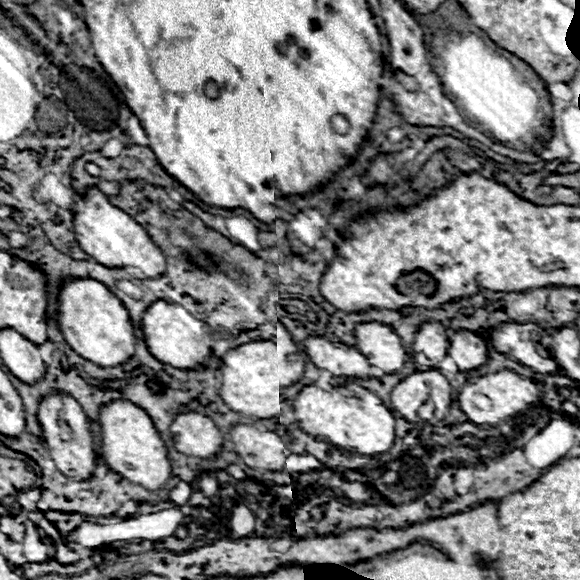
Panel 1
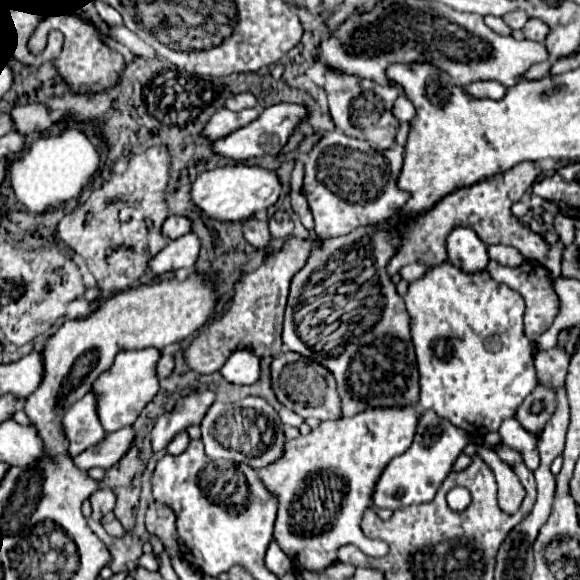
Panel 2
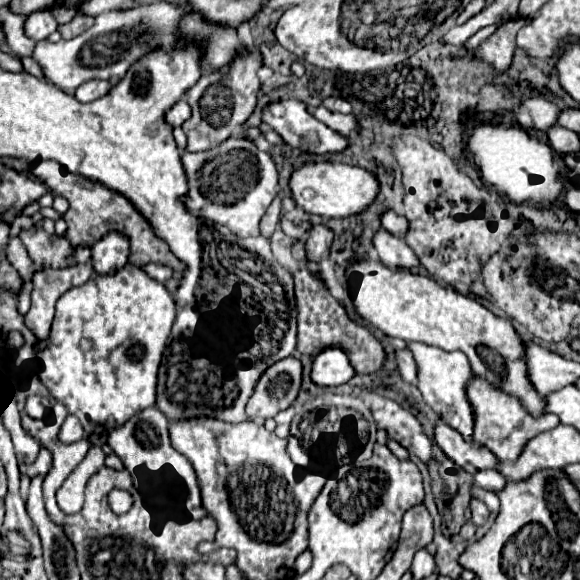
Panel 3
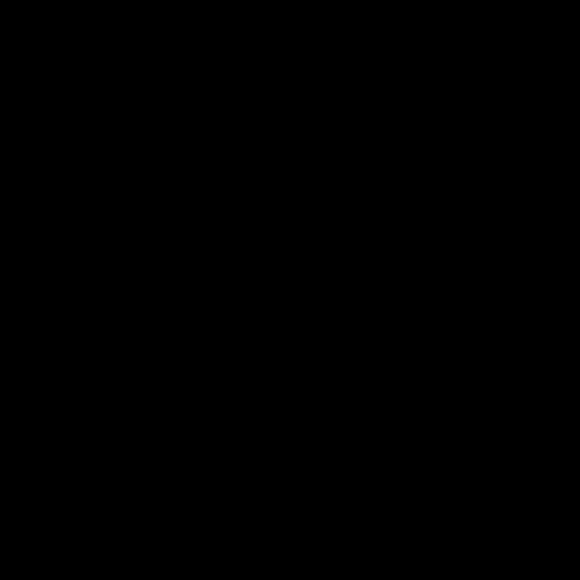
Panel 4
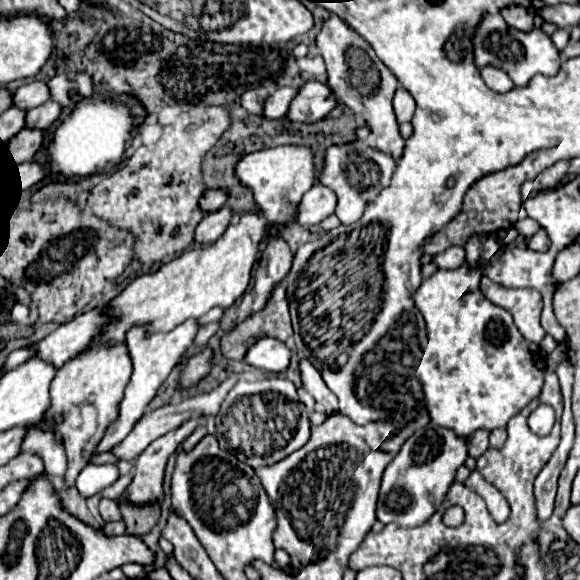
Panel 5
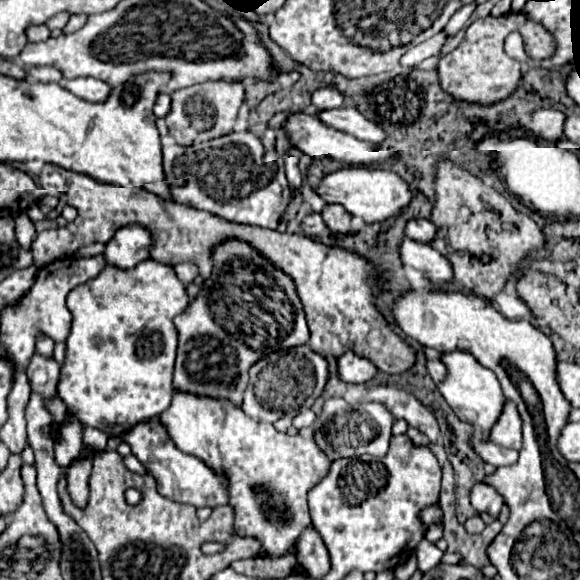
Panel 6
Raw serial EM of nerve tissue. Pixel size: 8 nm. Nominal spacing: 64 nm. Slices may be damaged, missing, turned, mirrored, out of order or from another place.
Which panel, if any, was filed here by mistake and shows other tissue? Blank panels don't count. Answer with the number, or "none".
1

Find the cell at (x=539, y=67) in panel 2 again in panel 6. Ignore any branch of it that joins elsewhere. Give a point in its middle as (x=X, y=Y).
(x=44, y=74)

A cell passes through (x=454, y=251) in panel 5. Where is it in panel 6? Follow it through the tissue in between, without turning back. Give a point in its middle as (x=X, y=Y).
(x=188, y=273)

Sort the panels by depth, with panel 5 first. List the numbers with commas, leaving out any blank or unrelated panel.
5, 3, 2, 6

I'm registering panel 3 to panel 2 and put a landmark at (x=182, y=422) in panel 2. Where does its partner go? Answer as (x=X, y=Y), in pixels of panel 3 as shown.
(x=397, y=422)

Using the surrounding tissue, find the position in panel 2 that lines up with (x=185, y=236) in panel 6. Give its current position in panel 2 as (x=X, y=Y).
(x=405, y=236)

